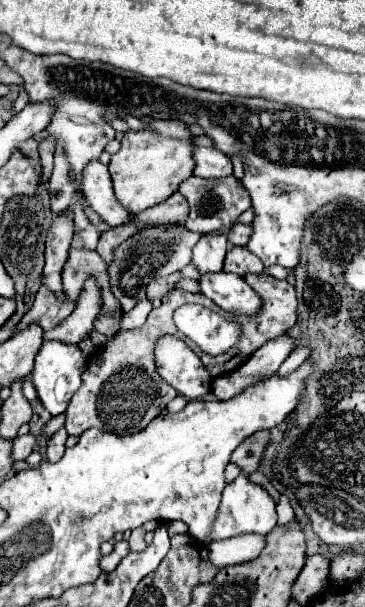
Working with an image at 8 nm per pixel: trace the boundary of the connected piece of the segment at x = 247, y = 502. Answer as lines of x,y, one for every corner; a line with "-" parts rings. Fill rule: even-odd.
237,476
233,482
229,482
223,490
223,500
217,512
215,528
211,530
211,540
221,540
221,538
231,538
237,534
245,532
255,532
255,534
267,534
271,528
277,524
277,512
275,512
275,500
269,496
265,488
259,484
253,484
247,476

